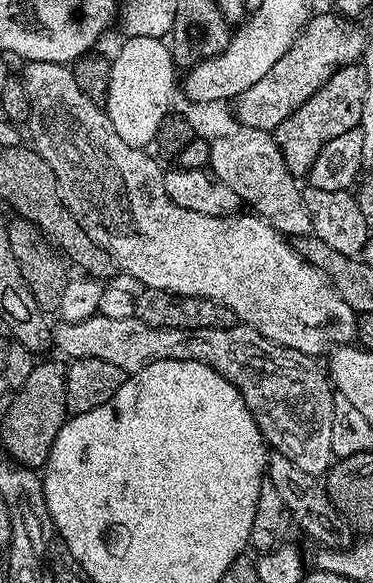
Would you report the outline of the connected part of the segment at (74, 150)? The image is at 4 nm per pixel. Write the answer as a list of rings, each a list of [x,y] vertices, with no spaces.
[[[31,61],[24,68],[19,76],[25,85],[27,99],[31,99],[28,140],[32,148],[47,159],[51,171],[55,171],[57,190],[67,211],[71,211],[79,227],[111,255],[122,274],[134,277],[138,286],[147,289],[215,299],[231,307],[238,322],[250,325],[283,347],[291,347],[314,359],[356,338],[357,314],[343,303],[343,295],[335,291],[323,271],[304,261],[296,248],[269,222],[256,215],[216,217],[179,207],[165,193],[165,173],[157,166],[158,158],[148,157],[144,148],[136,149],[119,139],[106,110],[79,89],[69,65]]]

